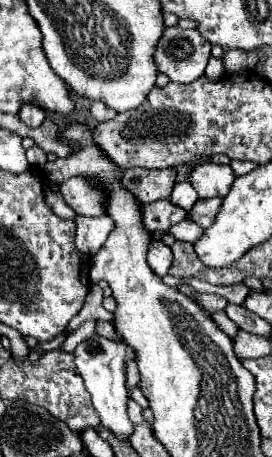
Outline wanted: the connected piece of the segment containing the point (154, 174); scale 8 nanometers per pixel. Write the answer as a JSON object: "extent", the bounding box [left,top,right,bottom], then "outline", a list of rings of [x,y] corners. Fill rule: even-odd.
{"extent":[120,168,176,204],"outline":[[[130,168],[124,172],[120,182],[128,192],[132,192],[132,196],[140,204],[148,204],[160,198],[170,198],[176,182],[176,170],[174,168],[166,168],[166,170]]]}

